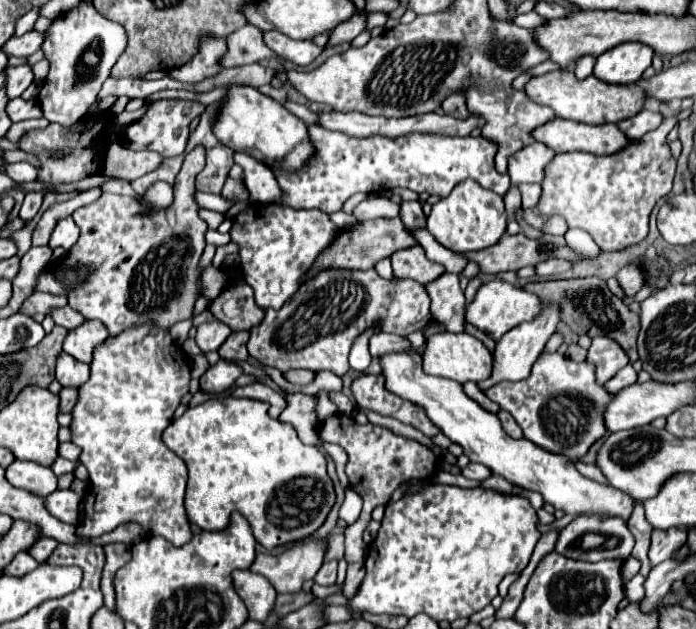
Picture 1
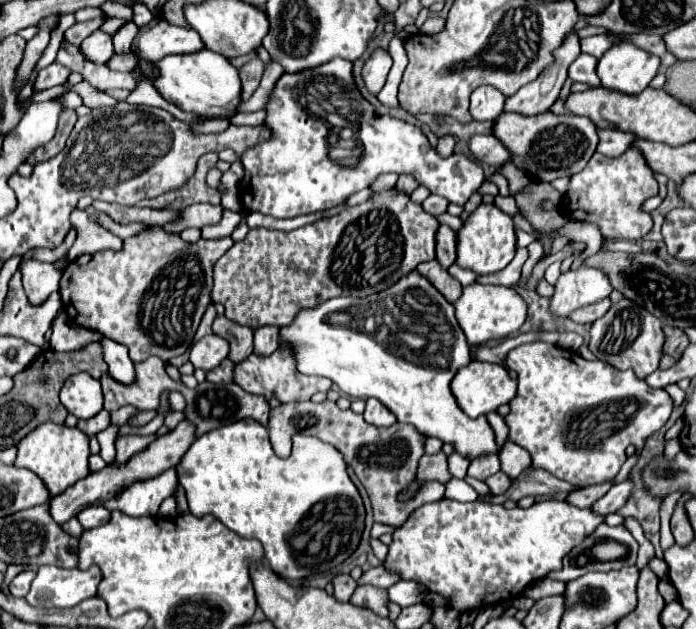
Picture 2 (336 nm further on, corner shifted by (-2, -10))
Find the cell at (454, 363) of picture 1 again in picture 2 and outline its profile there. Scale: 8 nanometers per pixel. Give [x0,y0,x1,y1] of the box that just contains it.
[451,362,517,418]

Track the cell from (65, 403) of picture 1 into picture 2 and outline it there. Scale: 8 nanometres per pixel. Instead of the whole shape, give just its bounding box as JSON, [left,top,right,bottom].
[77,410,111,436]

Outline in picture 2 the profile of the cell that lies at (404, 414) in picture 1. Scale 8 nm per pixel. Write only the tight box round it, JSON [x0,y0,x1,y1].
[365,398,397,426]

